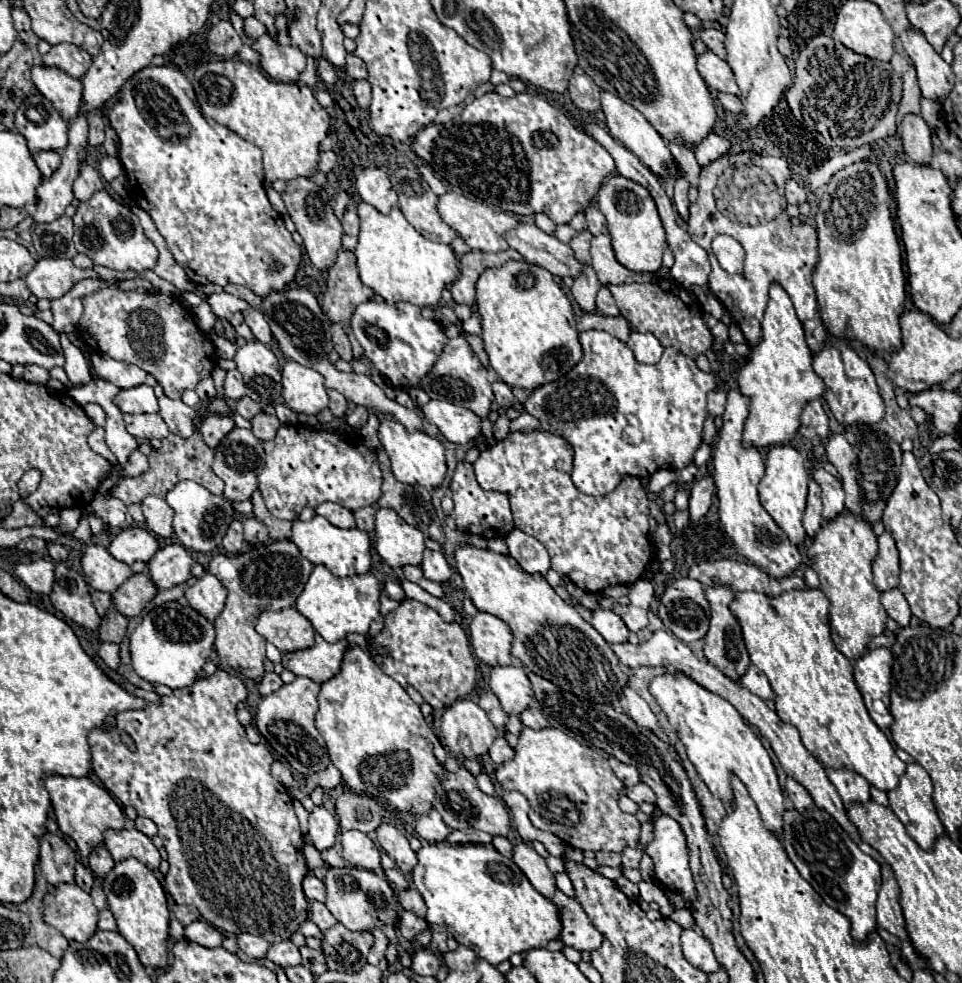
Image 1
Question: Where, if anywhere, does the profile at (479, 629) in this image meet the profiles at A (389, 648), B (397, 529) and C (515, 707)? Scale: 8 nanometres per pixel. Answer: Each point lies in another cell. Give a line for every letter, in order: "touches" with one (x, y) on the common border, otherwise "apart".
A: touches (471, 647)
B: apart
C: touches (501, 664)

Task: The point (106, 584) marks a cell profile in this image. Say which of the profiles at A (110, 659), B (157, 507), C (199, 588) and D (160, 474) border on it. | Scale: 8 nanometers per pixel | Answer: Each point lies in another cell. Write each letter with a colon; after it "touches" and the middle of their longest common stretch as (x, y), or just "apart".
A: apart
B: apart
C: apart
D: apart

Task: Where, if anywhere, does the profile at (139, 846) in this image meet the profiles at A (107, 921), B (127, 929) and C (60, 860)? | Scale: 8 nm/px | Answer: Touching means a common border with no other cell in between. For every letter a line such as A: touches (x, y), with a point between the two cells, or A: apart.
A: apart
B: touches (138, 860)
C: apart

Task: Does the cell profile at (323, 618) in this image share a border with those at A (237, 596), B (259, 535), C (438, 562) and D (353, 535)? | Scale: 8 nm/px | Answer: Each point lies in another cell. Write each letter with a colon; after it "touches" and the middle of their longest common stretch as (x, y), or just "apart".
A: touches (304, 586)
B: apart
C: apart
D: touches (343, 576)

